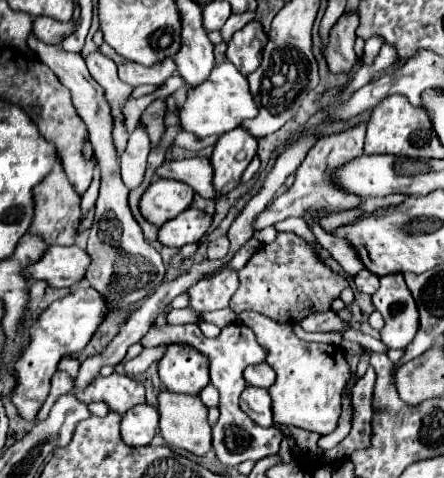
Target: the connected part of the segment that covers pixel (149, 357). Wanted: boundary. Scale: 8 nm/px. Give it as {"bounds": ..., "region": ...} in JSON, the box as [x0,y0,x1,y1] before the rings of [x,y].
{"bounds":[125,344,165,376],"region":[[[165,344],[155,346],[155,348],[143,348],[143,352],[141,352],[137,358],[125,362],[125,372],[131,374],[131,376],[133,376],[133,374],[141,374],[141,372],[145,372],[153,362],[157,362],[163,354],[165,354]]]}

